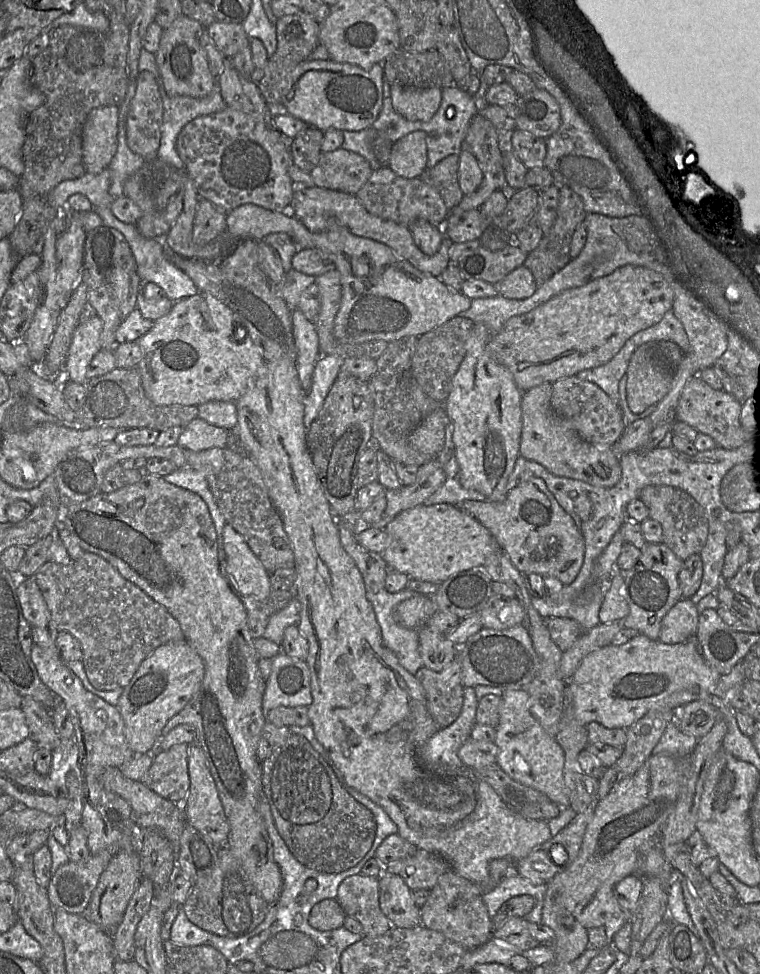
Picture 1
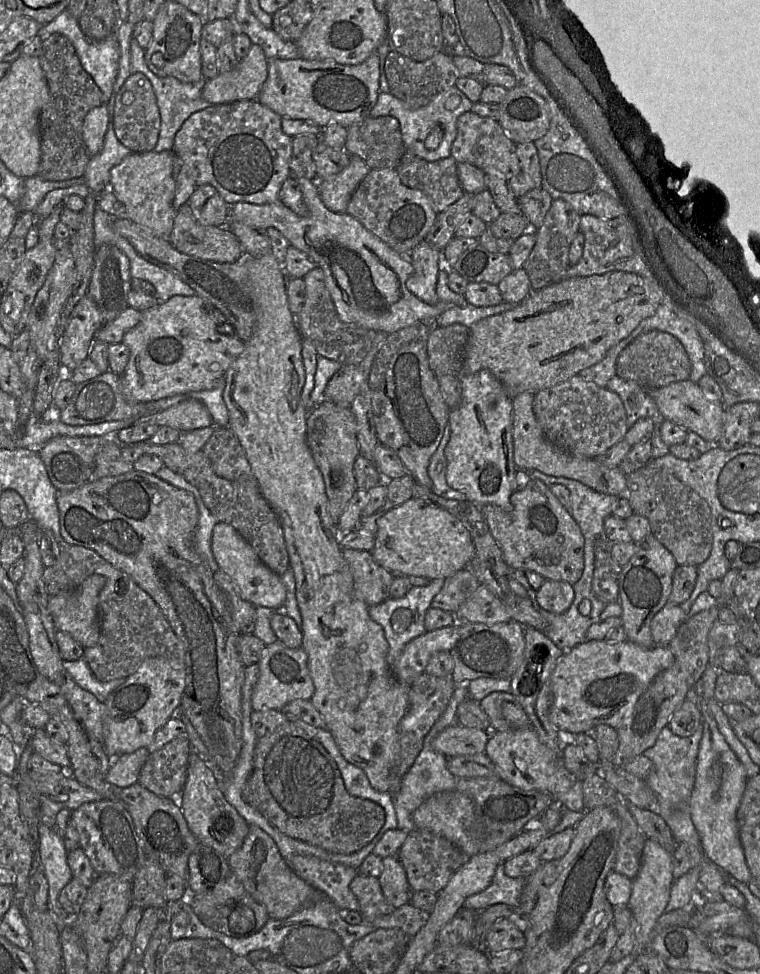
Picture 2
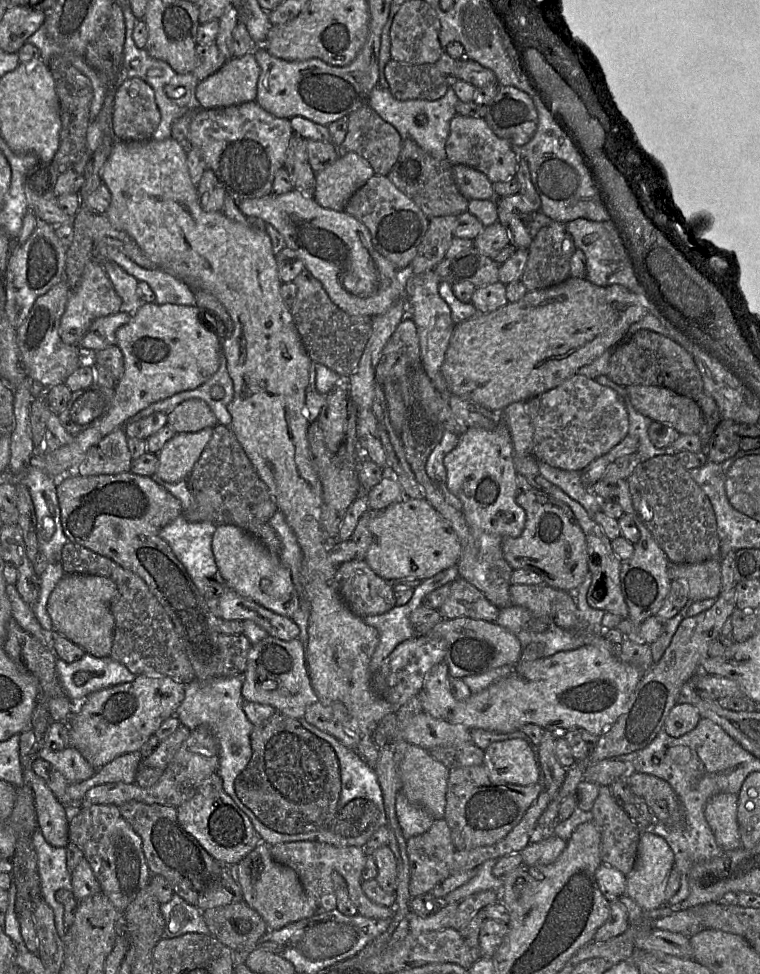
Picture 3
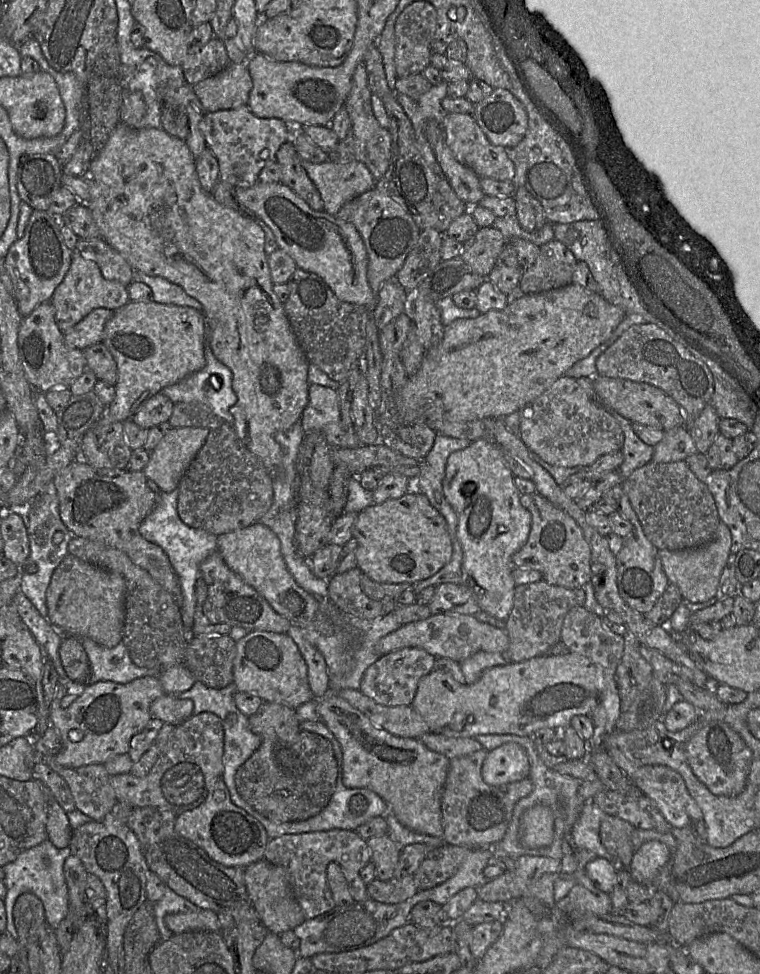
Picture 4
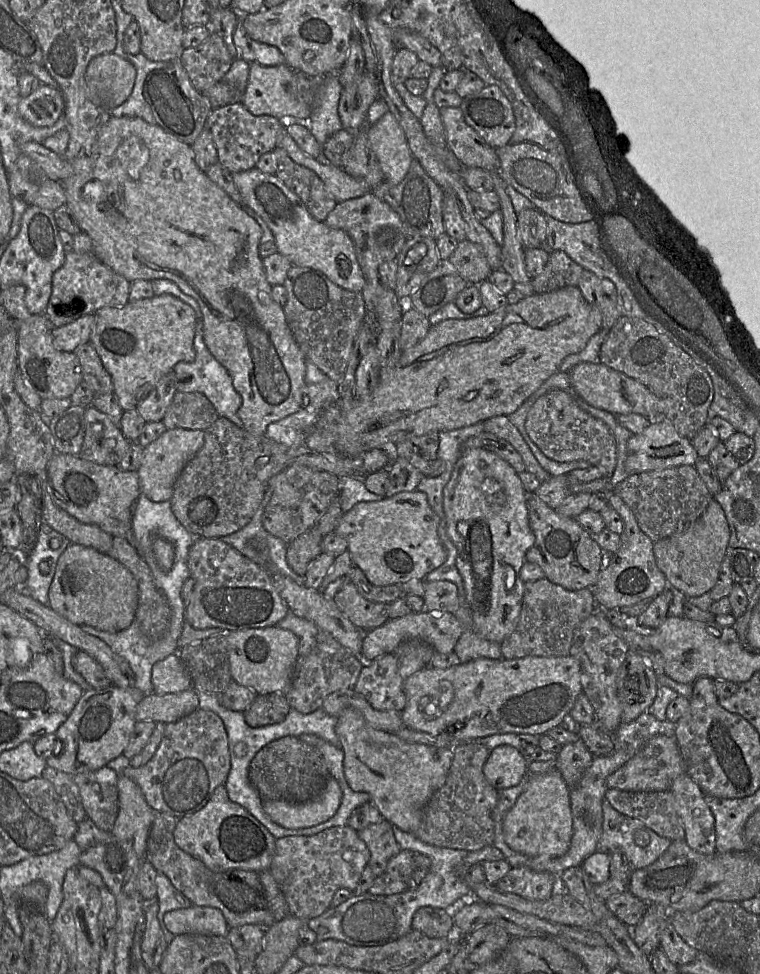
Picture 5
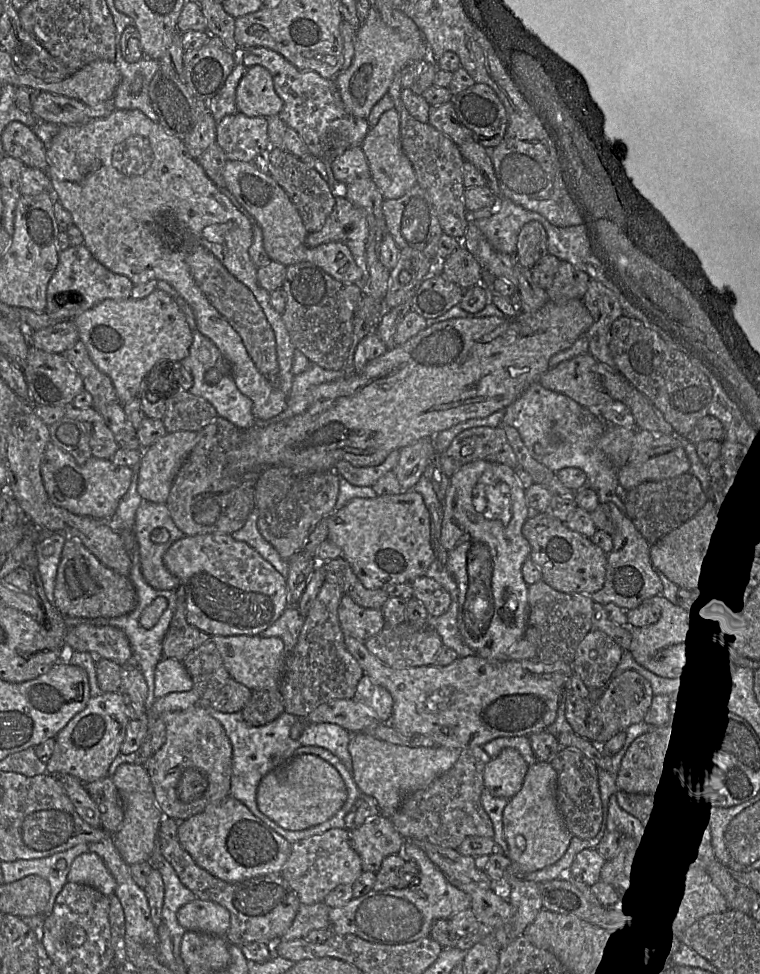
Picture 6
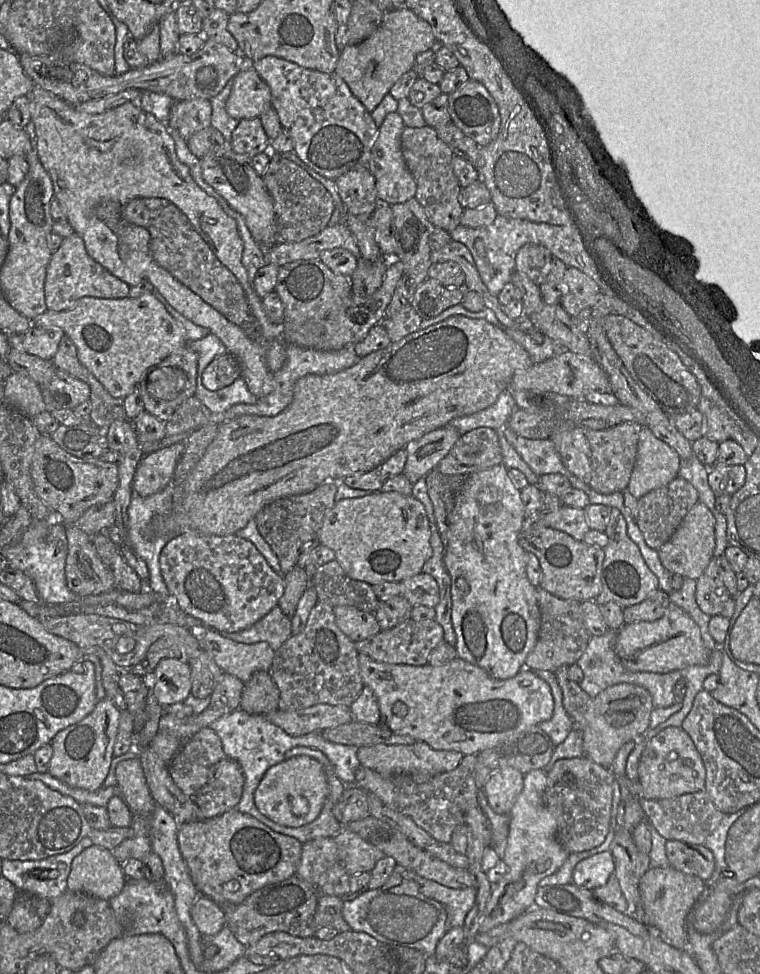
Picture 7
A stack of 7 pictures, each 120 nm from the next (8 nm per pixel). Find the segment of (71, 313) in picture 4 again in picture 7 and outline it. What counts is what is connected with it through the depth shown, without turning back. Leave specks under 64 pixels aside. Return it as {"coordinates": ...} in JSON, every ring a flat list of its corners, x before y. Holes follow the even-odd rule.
{"coordinates":[[76,232,63,239,61,246,53,252,45,279,45,302,48,310,71,309,78,300,91,296,97,298,124,298,129,296,131,286,113,275,87,252,83,238]]}

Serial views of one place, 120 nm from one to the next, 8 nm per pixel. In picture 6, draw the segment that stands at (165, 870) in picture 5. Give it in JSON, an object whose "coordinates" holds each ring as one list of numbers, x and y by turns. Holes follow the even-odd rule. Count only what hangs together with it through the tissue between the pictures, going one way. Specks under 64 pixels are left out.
{"coordinates":[[164,817,158,829,158,843,163,857,171,864,181,883,197,899,212,901,230,912,230,928,225,935,229,943,243,946,252,942,274,943,292,925,301,902,281,874,268,874,241,882,228,883,201,868,186,852,178,839,178,821]]}

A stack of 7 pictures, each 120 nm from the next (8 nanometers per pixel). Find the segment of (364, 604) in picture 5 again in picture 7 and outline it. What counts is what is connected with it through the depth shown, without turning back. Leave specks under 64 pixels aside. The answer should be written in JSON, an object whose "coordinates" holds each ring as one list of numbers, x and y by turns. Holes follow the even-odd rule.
{"coordinates":[[338,606,334,608,334,614,337,626,354,642,381,631,374,612,362,611,353,606]]}

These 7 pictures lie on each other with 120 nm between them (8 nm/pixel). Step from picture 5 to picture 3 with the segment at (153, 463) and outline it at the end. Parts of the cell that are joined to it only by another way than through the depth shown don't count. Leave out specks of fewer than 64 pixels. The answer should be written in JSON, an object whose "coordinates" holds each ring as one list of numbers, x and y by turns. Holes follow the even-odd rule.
{"coordinates":[[207,427,198,432,176,433,158,453,156,474,165,482,175,483,188,479,204,448,213,435,213,428]]}

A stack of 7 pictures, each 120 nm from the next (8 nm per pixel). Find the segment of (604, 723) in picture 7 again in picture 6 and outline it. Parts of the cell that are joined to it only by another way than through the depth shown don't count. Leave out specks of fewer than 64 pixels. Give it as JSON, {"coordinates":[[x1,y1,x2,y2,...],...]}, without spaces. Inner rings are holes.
{"coordinates":[[634,670,624,671,618,677,611,679,597,700,602,721,602,730,597,739,598,746,605,744,616,734,624,732,629,726,644,721,653,697,650,682]]}

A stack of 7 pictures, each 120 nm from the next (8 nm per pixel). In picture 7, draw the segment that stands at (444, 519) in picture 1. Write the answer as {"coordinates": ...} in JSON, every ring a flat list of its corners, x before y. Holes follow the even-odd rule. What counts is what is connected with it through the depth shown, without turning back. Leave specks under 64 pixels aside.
{"coordinates":[[376,491,366,496,335,502,323,518,316,541,334,551,335,560,350,578,373,586,382,582,401,582,421,573,425,562,433,554,430,537,430,523,421,501,400,492]]}

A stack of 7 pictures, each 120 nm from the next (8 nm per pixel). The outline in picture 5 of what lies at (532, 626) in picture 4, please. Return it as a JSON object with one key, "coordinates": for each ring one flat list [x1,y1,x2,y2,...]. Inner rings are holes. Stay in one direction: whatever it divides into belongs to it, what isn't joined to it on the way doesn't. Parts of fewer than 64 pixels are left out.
{"coordinates":[[546,578,525,583,517,627,501,643,502,659,568,656,575,630,594,613,596,606,591,589,569,591]]}

